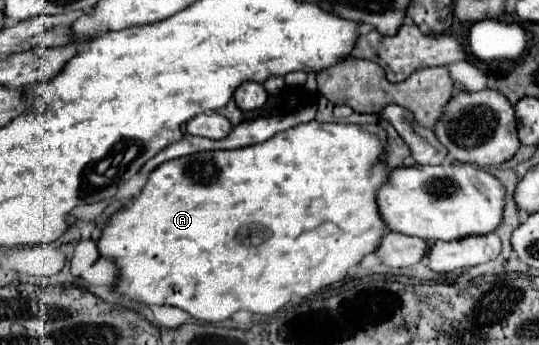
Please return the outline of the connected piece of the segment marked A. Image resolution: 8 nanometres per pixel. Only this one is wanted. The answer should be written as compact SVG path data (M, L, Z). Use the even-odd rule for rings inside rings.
M312 120L306 124L298 124L286 132L278 132L276 136L272 136L262 144L236 148L236 150L198 152L192 156L164 162L148 176L148 182L140 192L140 196L134 198L126 208L122 208L110 218L108 226L104 228L98 240L98 250L102 256L112 256L114 262L118 264L120 270L118 292L140 304L178 306L202 322L222 322L232 318L232 314L238 310L246 310L252 314L274 314L284 304L288 304L294 296L306 298L324 286L344 280L352 266L356 266L366 254L376 252L382 236L386 234L386 224L380 218L376 194L390 176L386 168L382 168L380 164L380 174L376 178L376 160L380 162L382 154L384 154L384 144L380 142L380 138L358 124Z

